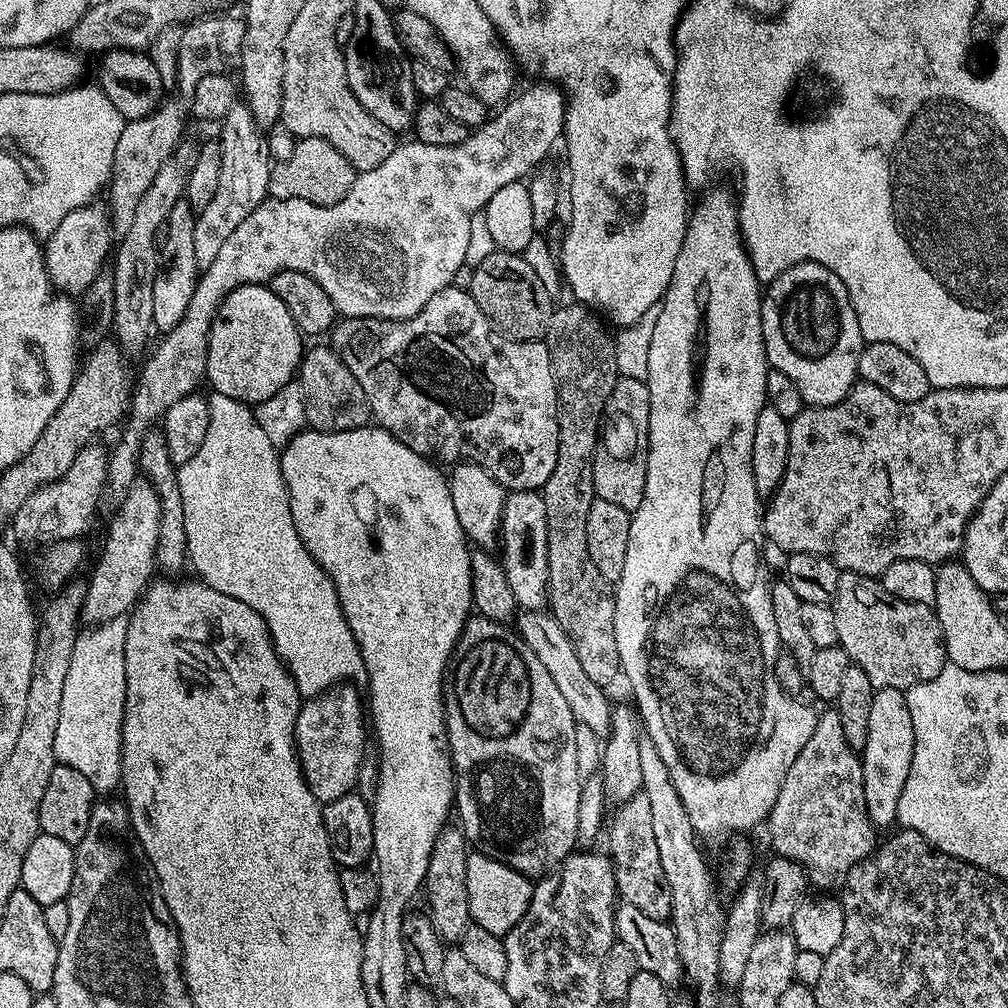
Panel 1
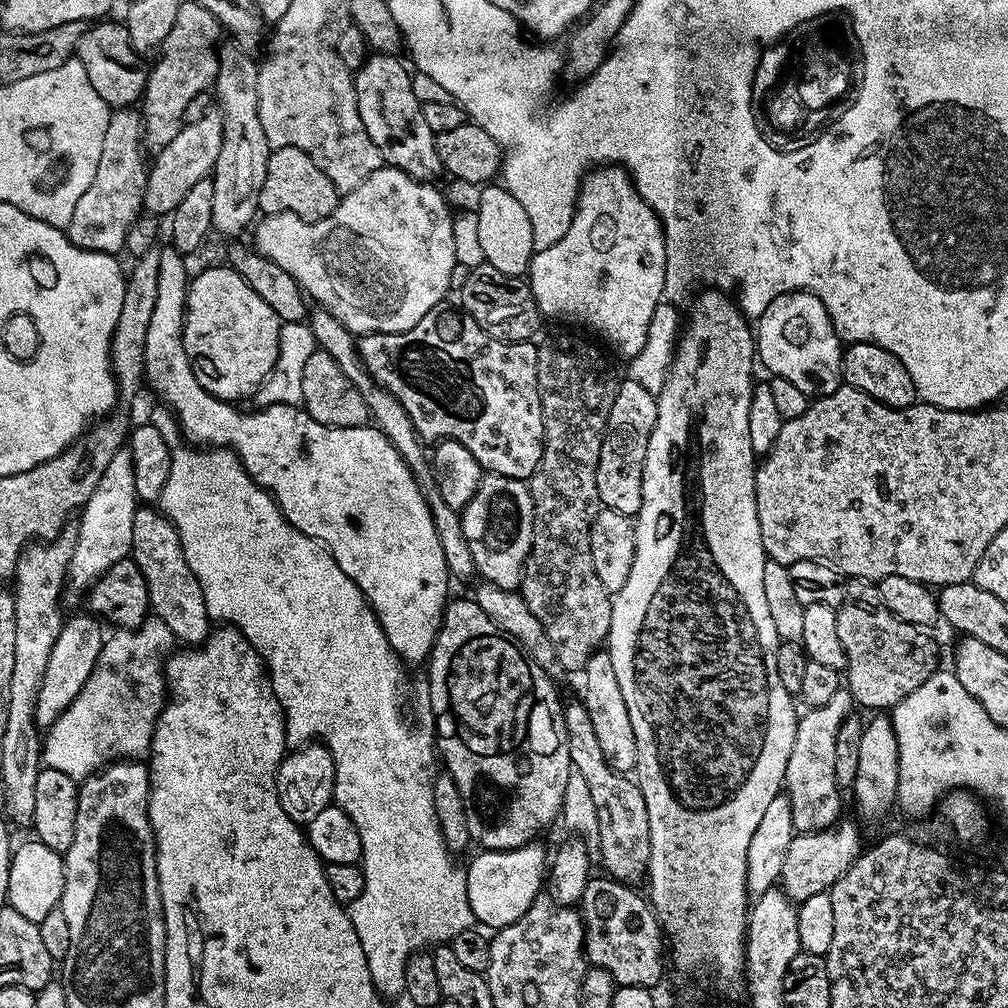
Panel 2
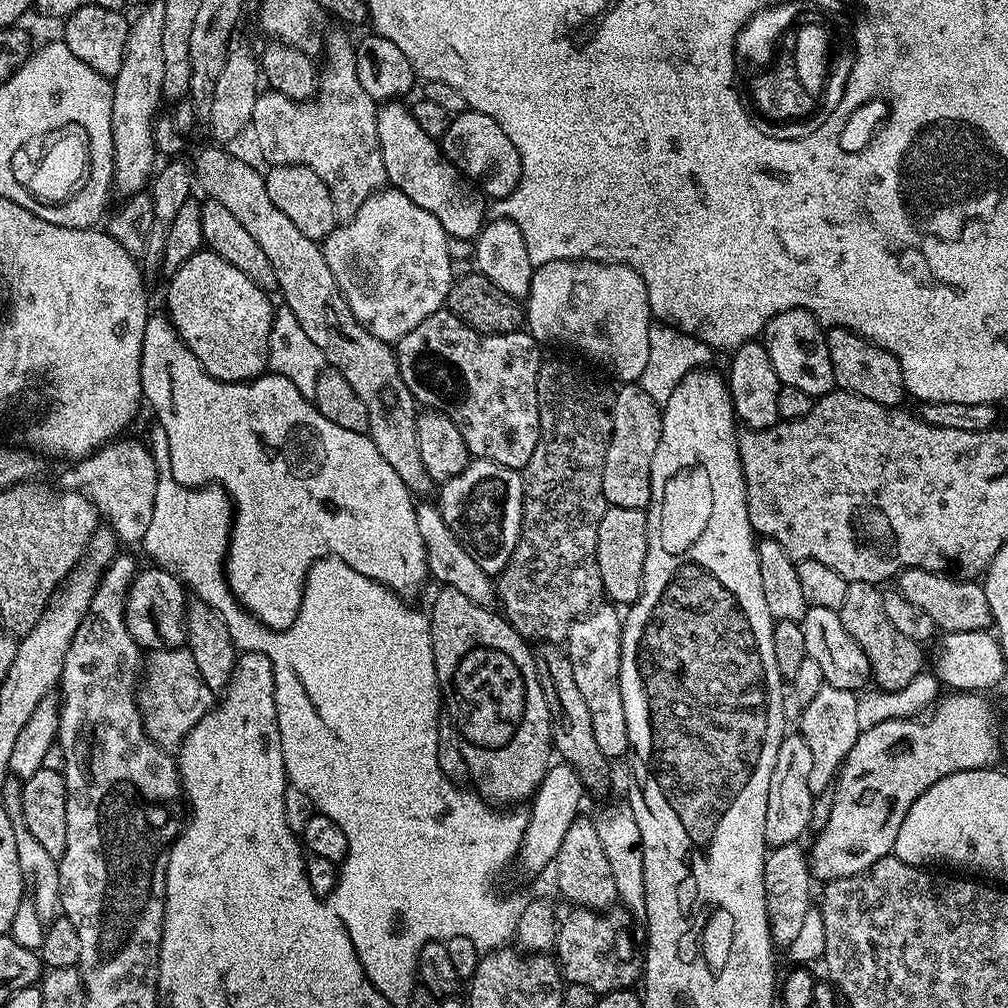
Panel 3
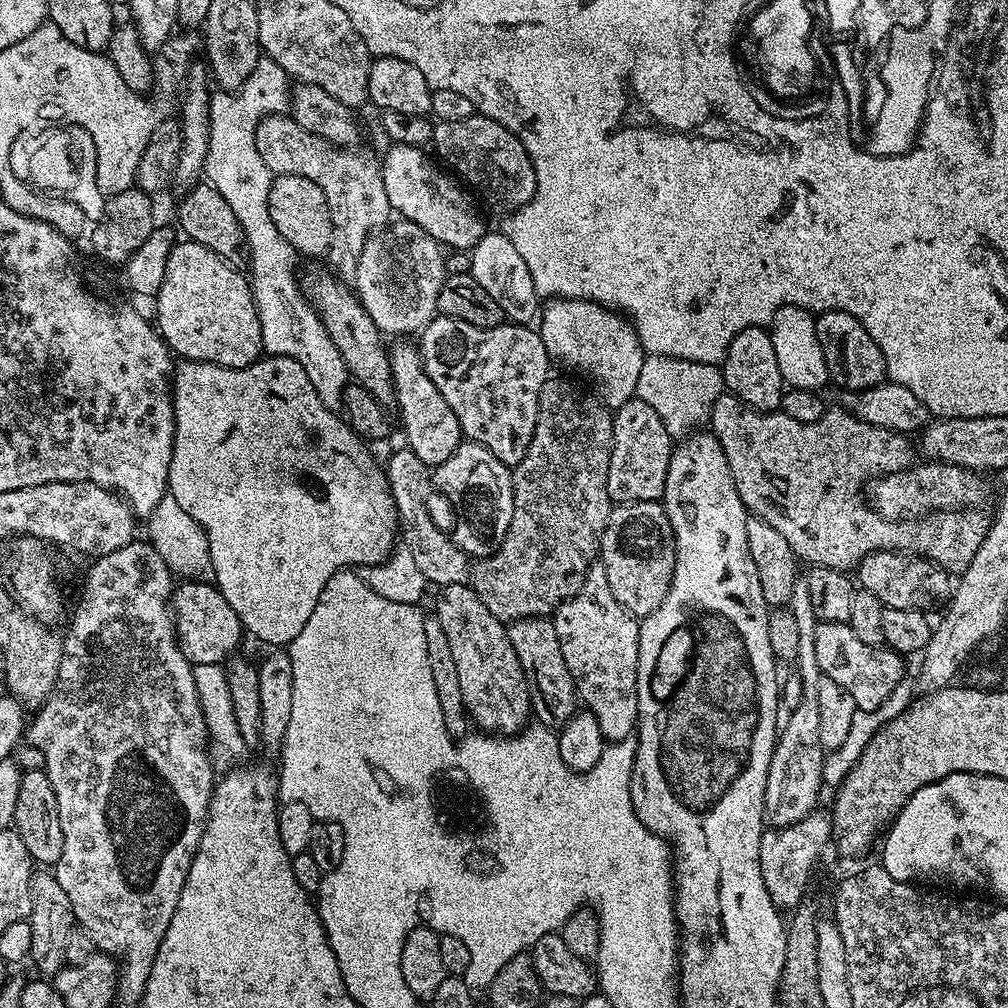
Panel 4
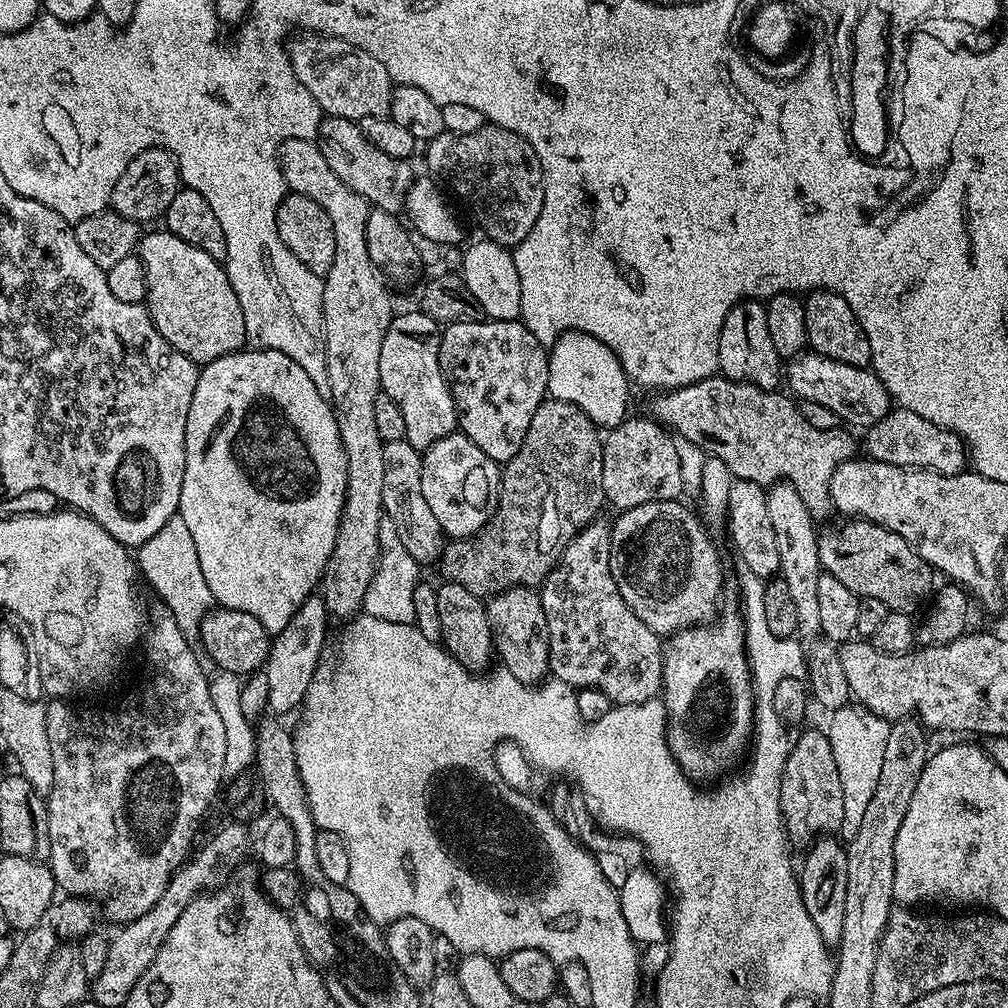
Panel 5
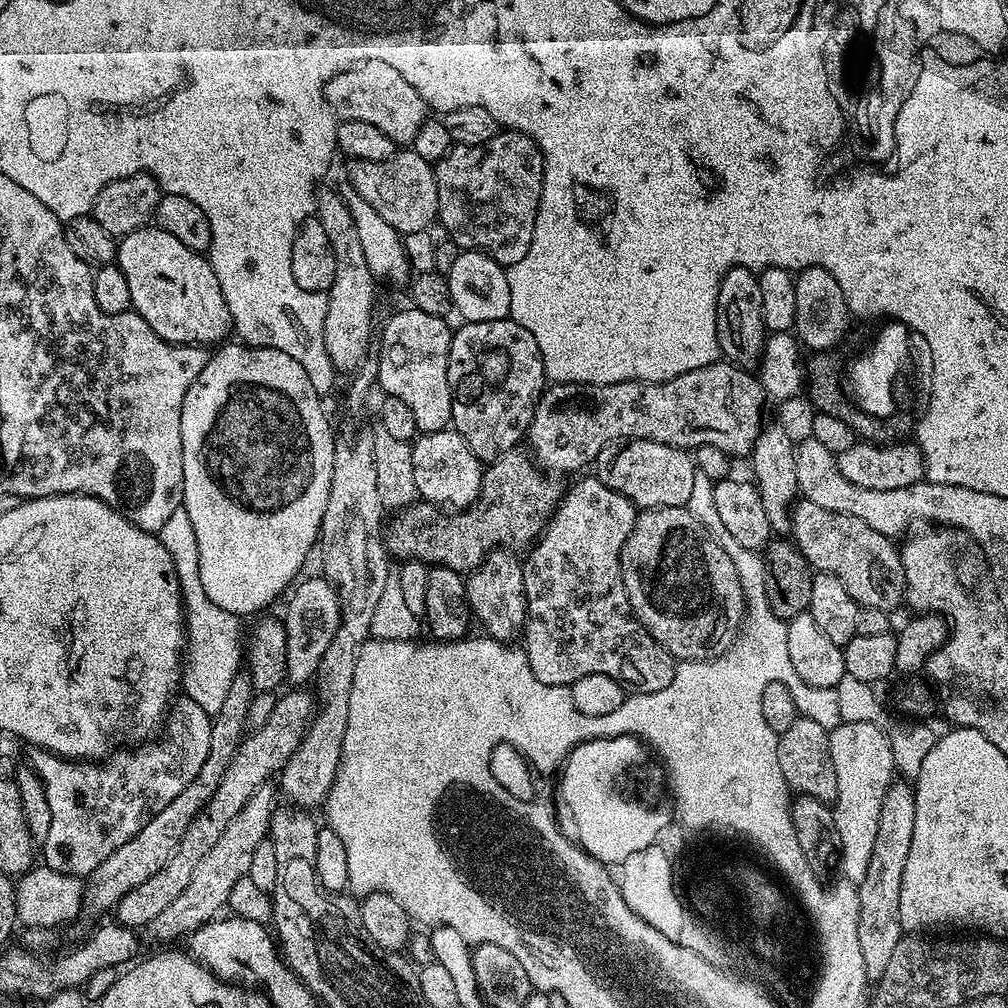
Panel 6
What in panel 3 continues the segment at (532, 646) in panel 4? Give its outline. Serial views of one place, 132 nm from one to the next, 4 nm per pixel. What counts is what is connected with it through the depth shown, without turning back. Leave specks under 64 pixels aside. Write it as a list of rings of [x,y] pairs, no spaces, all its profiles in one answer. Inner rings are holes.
[[[540,642],[535,645],[534,655],[538,682],[542,686],[542,694],[546,694],[546,706],[550,710],[555,755],[563,763],[571,765],[585,789],[606,787],[610,760],[602,754],[602,750],[598,750],[598,741],[594,738],[594,729],[590,722],[590,710],[582,699],[578,685],[574,683],[574,670],[570,667],[567,651],[560,644]]]

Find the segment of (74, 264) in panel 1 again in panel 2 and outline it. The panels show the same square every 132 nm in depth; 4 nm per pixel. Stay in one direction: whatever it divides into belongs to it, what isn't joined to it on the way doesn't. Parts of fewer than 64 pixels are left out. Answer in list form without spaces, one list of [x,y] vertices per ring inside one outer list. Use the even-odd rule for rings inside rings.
[[[135,107],[118,108],[112,112],[110,122],[106,126],[106,135],[102,137],[102,158],[98,158],[98,170],[93,172],[93,181],[86,186],[86,194],[78,198],[78,206],[74,206],[74,214],[66,229],[70,242],[82,250],[95,252],[119,253],[127,242],[128,228],[135,223],[144,207],[144,191],[148,181],[149,161],[146,159],[144,147],[144,121]]]

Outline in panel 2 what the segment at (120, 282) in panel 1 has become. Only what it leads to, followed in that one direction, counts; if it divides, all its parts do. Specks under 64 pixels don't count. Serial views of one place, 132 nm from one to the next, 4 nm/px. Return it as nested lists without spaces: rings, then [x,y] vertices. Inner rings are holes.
[[[210,110],[198,118],[198,122],[187,122],[174,137],[174,142],[160,152],[155,153],[148,169],[148,181],[144,191],[145,213],[164,218],[167,217],[186,198],[186,193],[200,180],[211,177],[214,166],[218,162],[218,154],[222,150],[223,115],[219,111]]]

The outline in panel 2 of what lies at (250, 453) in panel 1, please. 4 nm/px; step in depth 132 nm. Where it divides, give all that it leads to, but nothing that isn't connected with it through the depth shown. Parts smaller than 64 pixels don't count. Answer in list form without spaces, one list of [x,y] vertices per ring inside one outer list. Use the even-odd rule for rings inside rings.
[[[178,446],[172,448],[170,474],[166,478],[166,486],[162,486],[162,494],[158,501],[159,511],[168,517],[170,523],[178,530],[178,538],[182,538],[182,554],[186,554],[186,562],[190,562],[190,570],[194,570],[194,578],[198,578],[198,586],[202,586],[202,598],[206,598],[209,617],[213,621],[223,622],[234,626],[258,650],[264,659],[268,670],[268,679],[272,682],[272,689],[284,710],[284,739],[289,745],[303,746],[313,742],[325,744],[334,758],[336,777],[334,778],[334,794],[332,799],[335,807],[340,808],[354,822],[358,830],[358,838],[362,838],[362,867],[364,869],[364,885],[362,894],[354,898],[354,902],[347,905],[348,917],[358,934],[358,942],[362,942],[362,954],[366,954],[366,962],[370,966],[370,978],[374,986],[385,998],[405,995],[406,966],[408,960],[417,952],[427,949],[427,944],[440,946],[451,942],[455,936],[462,934],[462,930],[473,927],[474,921],[468,891],[466,890],[467,871],[456,864],[452,864],[453,853],[444,840],[440,829],[438,814],[434,808],[434,794],[432,782],[434,771],[432,767],[438,764],[438,752],[434,747],[434,728],[431,723],[420,724],[411,728],[404,721],[404,712],[400,709],[400,683],[404,680],[404,668],[399,656],[390,646],[386,634],[376,617],[376,611],[364,599],[364,591],[355,584],[338,566],[334,554],[330,549],[312,536],[298,530],[282,514],[276,505],[272,494],[260,484],[254,483],[250,474],[244,469],[244,464],[236,457],[236,453],[227,446],[208,446],[201,450],[196,446]]]

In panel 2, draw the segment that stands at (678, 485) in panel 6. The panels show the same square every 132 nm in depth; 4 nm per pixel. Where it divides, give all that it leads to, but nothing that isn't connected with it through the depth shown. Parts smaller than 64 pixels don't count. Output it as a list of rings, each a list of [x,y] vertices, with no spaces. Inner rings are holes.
[[[627,378],[619,381],[616,396],[620,399],[620,408],[610,406],[610,418],[604,427],[604,441],[602,450],[598,458],[598,498],[601,505],[610,510],[618,510],[618,514],[626,514],[635,517],[640,513],[642,506],[642,466],[646,462],[646,450],[650,446],[650,434],[654,430],[654,422],[658,418],[656,409],[656,397],[650,394],[650,390],[645,390],[638,386],[638,382]]]

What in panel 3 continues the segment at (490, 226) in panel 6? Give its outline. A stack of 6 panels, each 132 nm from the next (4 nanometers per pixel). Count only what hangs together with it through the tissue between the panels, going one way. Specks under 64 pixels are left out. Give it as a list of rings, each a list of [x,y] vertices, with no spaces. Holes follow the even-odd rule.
[[[471,110],[453,115],[448,121],[446,134],[438,143],[445,158],[460,171],[461,176],[479,185],[485,197],[493,201],[504,200],[518,186],[522,174],[520,155],[514,142],[506,138],[502,126],[498,126],[494,118]]]

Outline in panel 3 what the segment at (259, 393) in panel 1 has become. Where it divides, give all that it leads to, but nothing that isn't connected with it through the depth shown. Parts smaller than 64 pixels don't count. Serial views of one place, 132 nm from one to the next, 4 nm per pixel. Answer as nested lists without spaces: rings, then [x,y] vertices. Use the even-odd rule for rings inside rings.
[[[207,250],[194,253],[178,271],[171,273],[168,284],[167,315],[184,339],[184,345],[198,358],[200,365],[223,384],[242,384],[265,375],[268,368],[268,343],[272,333],[274,307],[269,293],[264,292],[238,266],[230,266],[226,258]]]

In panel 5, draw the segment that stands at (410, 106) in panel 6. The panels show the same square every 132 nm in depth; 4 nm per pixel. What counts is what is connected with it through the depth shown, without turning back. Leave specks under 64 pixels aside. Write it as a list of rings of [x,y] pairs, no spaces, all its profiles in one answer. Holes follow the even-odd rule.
[[[300,34],[300,37],[293,44],[291,41],[288,56],[292,59],[292,69],[298,82],[302,82],[302,86],[306,90],[310,90],[314,102],[318,102],[321,113],[327,114],[329,117],[340,116],[357,122],[362,118],[370,118],[371,116],[389,115],[394,85],[388,68],[382,62],[378,62],[378,58],[374,54],[356,48],[345,40],[339,40],[336,36]]]

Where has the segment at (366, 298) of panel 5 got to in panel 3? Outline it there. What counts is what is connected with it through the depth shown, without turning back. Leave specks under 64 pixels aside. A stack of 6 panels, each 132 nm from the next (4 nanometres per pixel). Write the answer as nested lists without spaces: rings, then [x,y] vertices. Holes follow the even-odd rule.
[[[340,32],[334,33],[323,45],[323,56],[324,68],[322,64],[318,72],[319,88],[315,96],[309,100],[291,100],[290,97],[273,90],[261,91],[254,102],[250,132],[256,135],[256,148],[265,160],[265,165],[301,164],[314,170],[314,174],[318,174],[318,178],[326,182],[330,198],[334,198],[337,217],[347,218],[358,211],[362,202],[366,202],[366,198],[381,191],[386,184],[384,159],[378,142],[378,104],[362,90],[362,85],[358,82],[352,40],[348,41]]]

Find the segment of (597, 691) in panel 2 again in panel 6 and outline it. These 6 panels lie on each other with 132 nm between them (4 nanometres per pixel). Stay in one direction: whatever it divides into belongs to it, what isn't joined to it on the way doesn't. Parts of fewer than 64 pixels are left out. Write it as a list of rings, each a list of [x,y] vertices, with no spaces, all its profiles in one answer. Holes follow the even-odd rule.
[[[588,474],[572,489],[561,495],[560,503],[552,513],[543,532],[527,549],[523,557],[524,593],[526,594],[526,622],[522,633],[522,647],[528,656],[528,665],[543,684],[570,686],[586,674],[606,674],[620,681],[633,693],[657,692],[670,686],[678,663],[649,632],[640,625],[622,582],[620,547],[626,542],[638,515],[635,504],[610,490],[595,475]]]

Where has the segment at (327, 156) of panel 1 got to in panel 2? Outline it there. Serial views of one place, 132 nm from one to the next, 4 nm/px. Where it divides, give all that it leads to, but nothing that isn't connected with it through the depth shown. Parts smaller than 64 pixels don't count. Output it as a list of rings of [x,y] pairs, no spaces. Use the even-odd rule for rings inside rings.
[[[294,146],[273,148],[266,162],[266,182],[262,182],[262,194],[258,194],[259,211],[264,214],[289,212],[300,220],[321,220],[336,209],[338,193],[334,182],[322,174],[322,170],[302,150]]]

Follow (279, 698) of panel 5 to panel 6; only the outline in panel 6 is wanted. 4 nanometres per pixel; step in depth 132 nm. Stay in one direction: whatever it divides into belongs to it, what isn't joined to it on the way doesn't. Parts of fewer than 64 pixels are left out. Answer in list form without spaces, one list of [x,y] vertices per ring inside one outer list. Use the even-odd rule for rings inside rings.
[[[323,578],[317,580],[301,579],[291,593],[292,601],[288,609],[282,613],[284,629],[286,630],[286,666],[288,680],[293,685],[304,686],[313,679],[322,662],[322,654],[326,654],[326,646],[334,638],[340,625],[340,596],[336,589]]]

